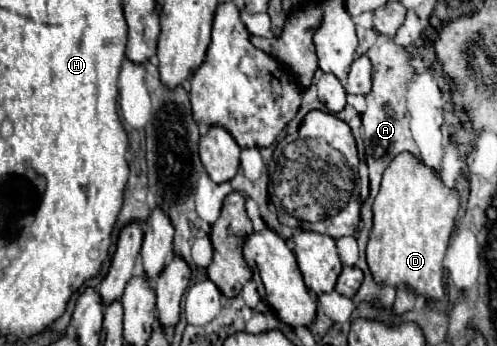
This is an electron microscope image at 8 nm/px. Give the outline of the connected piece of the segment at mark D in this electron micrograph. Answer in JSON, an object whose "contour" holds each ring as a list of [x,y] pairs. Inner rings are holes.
{"contour":[[[403,151],[399,153],[383,173],[379,195],[373,203],[373,229],[367,243],[367,263],[377,283],[387,285],[407,285],[415,289],[417,295],[441,299],[443,289],[443,257],[449,245],[449,237],[455,229],[455,217],[459,213],[459,193],[447,187],[431,167],[427,167],[419,157]]]}

